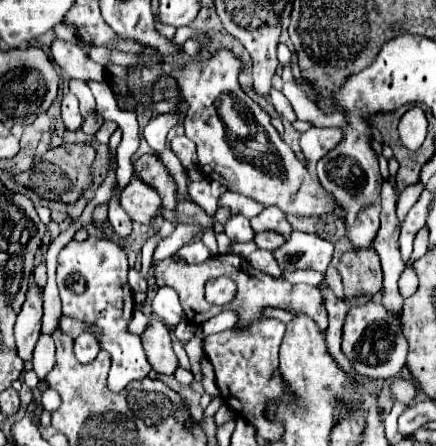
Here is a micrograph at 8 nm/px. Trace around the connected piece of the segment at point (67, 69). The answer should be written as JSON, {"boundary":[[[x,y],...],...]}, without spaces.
{"boundary":[[[55,40],[51,44],[51,54],[53,54],[53,60],[61,66],[65,76],[93,80],[93,82],[105,80],[105,68],[101,64],[95,64],[93,60],[89,60],[87,54],[81,50],[81,46],[75,42]]]}

